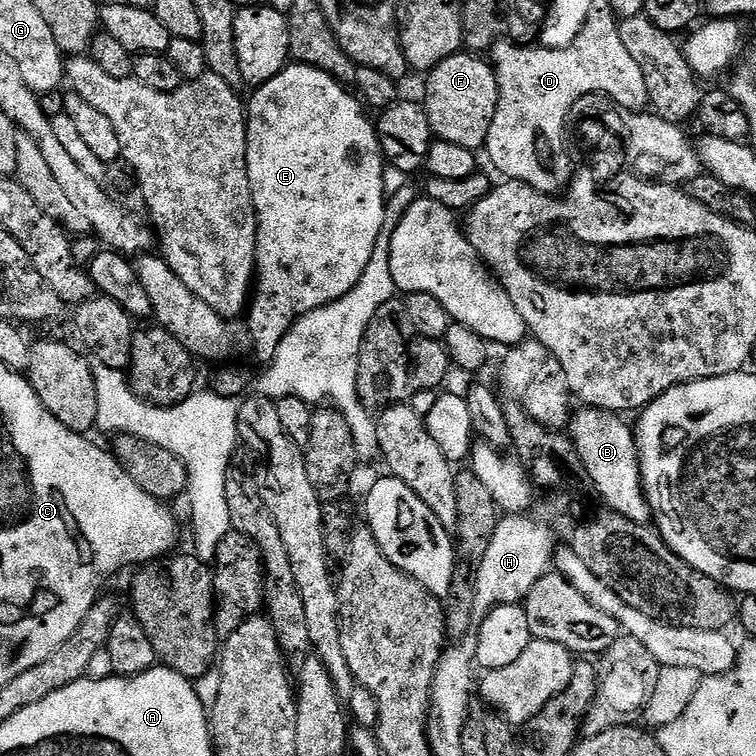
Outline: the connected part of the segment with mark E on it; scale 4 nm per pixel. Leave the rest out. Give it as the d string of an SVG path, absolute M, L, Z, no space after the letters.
M289 63L270 82L259 85L246 104L248 118L248 141L246 142L246 166L250 178L252 201L256 211L256 271L254 273L254 295L246 308L246 323L252 335L255 355L260 355L264 362L271 361L276 347L282 338L292 329L292 323L310 310L318 310L346 294L362 278L362 270L370 263L370 254L384 229L384 209L386 197L383 192L383 170L386 165L384 153L380 151L380 137L376 135L375 123L370 119L365 105L349 89L322 70L309 64Z

